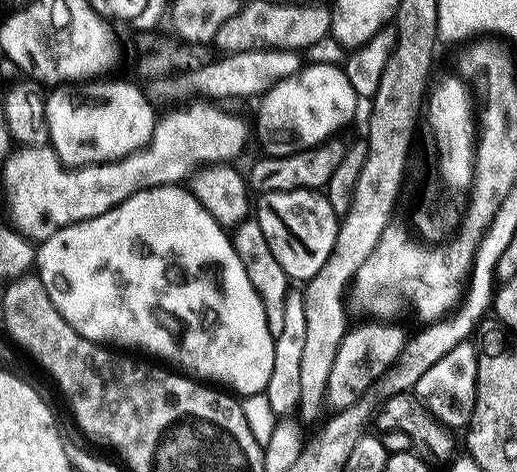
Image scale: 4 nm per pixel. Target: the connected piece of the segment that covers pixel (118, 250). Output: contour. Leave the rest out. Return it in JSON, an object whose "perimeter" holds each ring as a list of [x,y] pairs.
{"perimeter":[[[165,184],[156,188],[146,188],[125,198],[125,202],[113,206],[105,214],[97,214],[97,218],[82,220],[57,230],[57,234],[53,234],[38,245],[34,267],[49,298],[53,298],[53,306],[57,306],[61,318],[65,318],[65,322],[69,322],[69,326],[73,326],[73,330],[77,330],[77,334],[81,334],[86,340],[104,346],[114,346],[119,350],[134,350],[136,353],[146,354],[172,369],[182,370],[200,382],[230,390],[239,398],[266,393],[269,374],[273,374],[273,350],[276,338],[269,330],[267,311],[257,290],[253,290],[253,282],[249,282],[249,274],[245,274],[245,266],[241,266],[241,258],[237,258],[237,250],[231,244],[230,235],[223,225],[216,222],[213,214],[209,214],[209,210],[205,210],[205,206],[197,202],[190,187]]]}

